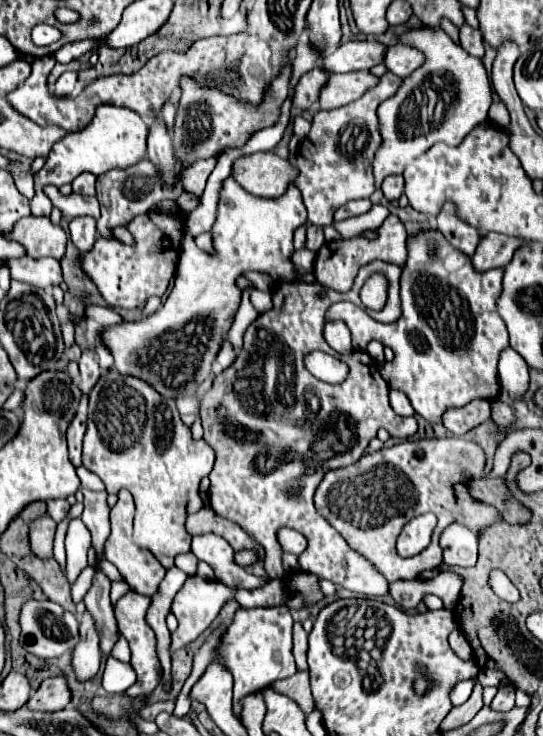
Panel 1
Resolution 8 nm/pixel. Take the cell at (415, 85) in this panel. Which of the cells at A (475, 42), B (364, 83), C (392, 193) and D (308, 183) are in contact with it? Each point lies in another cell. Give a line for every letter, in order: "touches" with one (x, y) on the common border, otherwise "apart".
A: touches (469, 53)
B: apart
C: touches (389, 176)
D: touches (380, 134)

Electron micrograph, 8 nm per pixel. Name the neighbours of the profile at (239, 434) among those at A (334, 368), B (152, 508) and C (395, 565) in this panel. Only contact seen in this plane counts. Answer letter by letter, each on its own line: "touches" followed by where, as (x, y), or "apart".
A: touches (329, 355)
B: touches (213, 453)
C: touches (335, 528)

